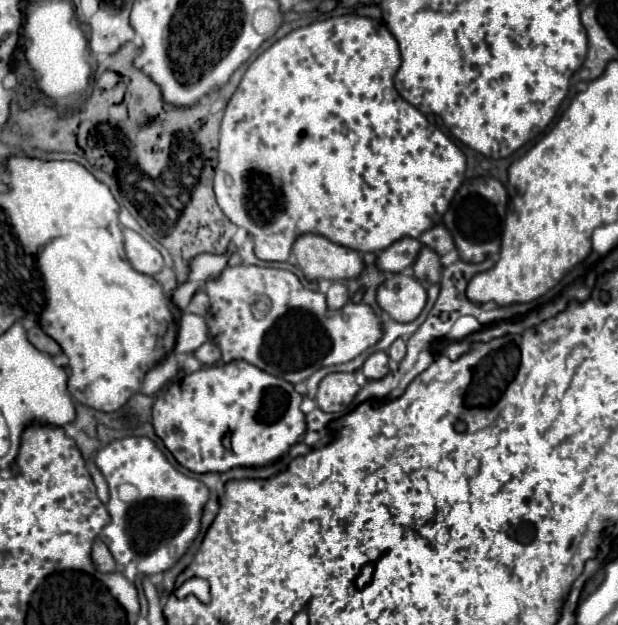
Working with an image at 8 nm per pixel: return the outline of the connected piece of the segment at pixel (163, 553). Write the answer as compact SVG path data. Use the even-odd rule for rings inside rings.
M124 437L112 441L98 451L96 465L110 489L110 501L106 505L110 523L98 537L108 543L116 563L136 563L142 575L154 575L170 569L186 553L200 531L202 507L211 498L208 487L198 479L190 479L176 471L166 461L164 453L146 437ZM126 484L138 487L140 499L136 503L120 501L118 491Z

